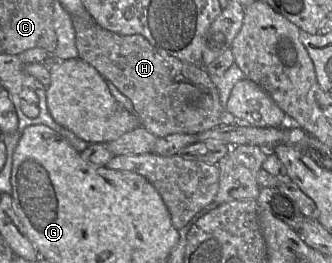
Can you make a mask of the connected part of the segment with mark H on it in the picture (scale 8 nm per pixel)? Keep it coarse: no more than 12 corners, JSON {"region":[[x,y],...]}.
{"region":[[71,16],[156,137],[234,124],[204,67]]}

